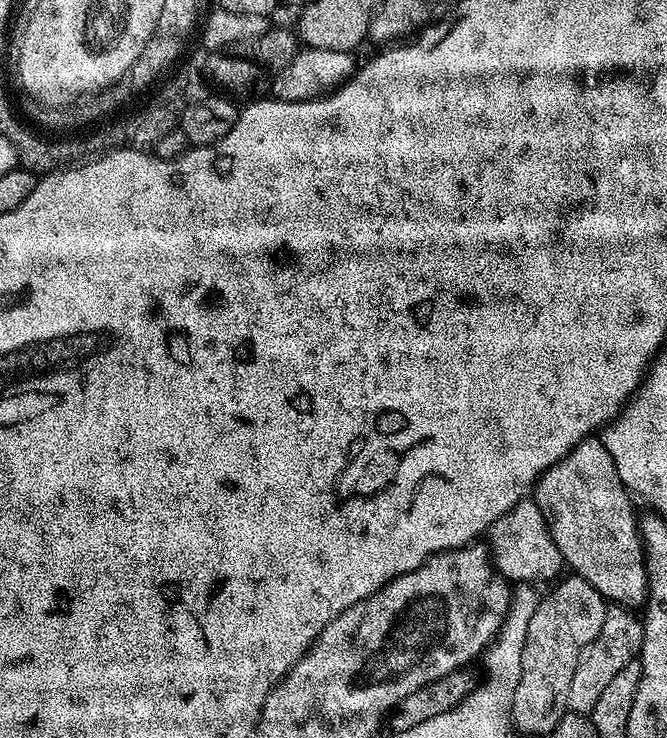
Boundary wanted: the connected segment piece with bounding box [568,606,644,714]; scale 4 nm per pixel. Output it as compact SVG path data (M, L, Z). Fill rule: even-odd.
M619 606L609 607L602 622L602 630L598 630L598 638L594 638L594 642L590 642L590 646L586 646L578 658L574 678L570 681L568 712L591 714L606 685L622 671L622 666L626 666L626 662L639 657L643 641L644 625L641 617Z

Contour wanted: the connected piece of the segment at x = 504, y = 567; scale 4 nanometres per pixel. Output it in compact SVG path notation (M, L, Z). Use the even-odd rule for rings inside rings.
M522 499L506 514L502 514L502 518L492 524L486 540L490 545L493 563L509 582L543 586L547 580L555 581L565 571L562 554L558 546L554 546L554 538L550 538L546 518L542 518L542 510L536 505L535 499Z

